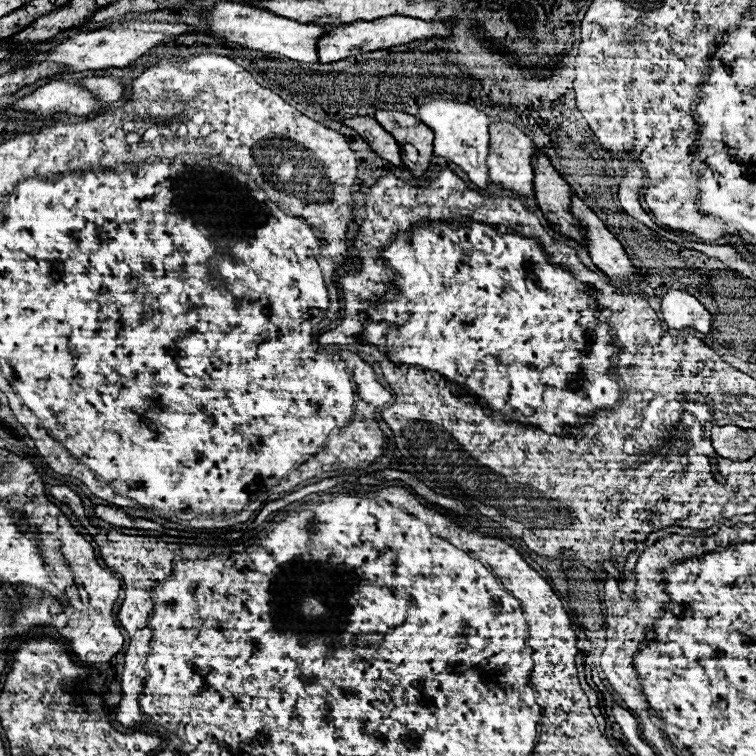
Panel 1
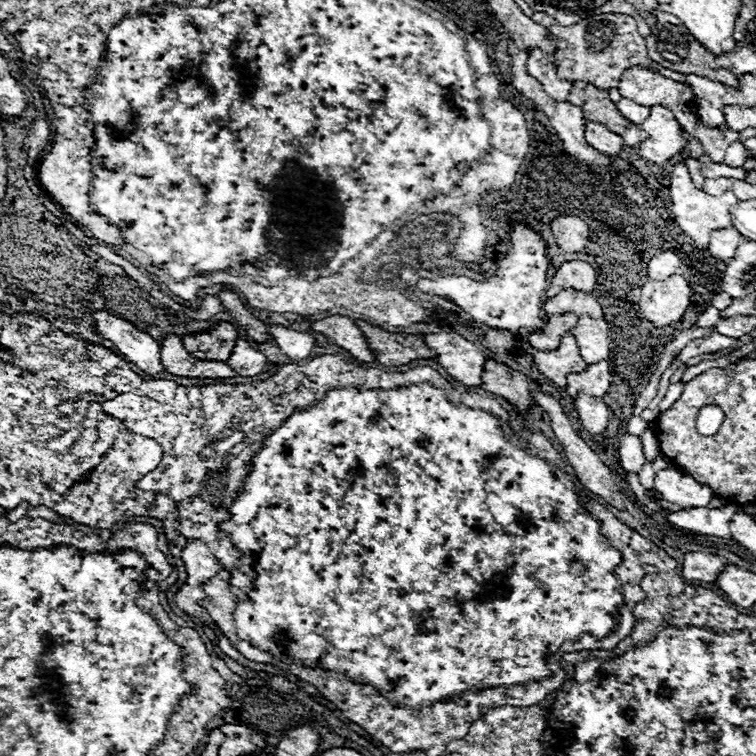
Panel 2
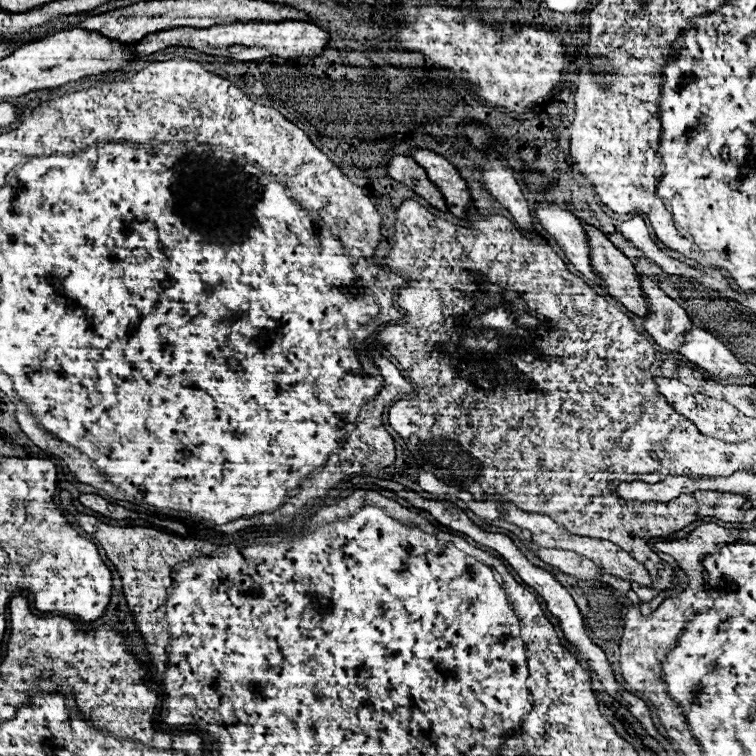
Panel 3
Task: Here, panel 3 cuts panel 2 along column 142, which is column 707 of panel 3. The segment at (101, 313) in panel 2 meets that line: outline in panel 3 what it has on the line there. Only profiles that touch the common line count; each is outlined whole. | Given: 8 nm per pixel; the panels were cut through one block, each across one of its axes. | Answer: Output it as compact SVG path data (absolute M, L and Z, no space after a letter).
M692 328L686 334L686 344L680 348L680 354L684 354L692 364L704 368L716 380L752 376L718 338L700 328Z

